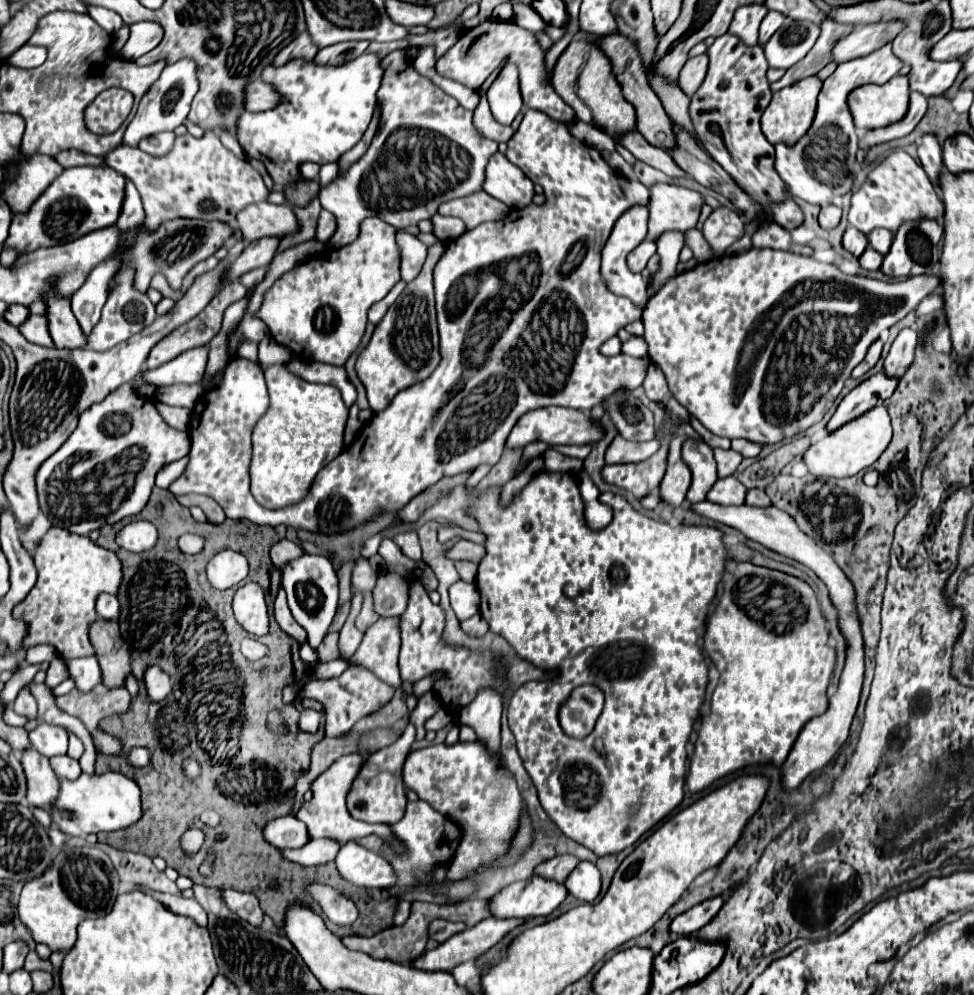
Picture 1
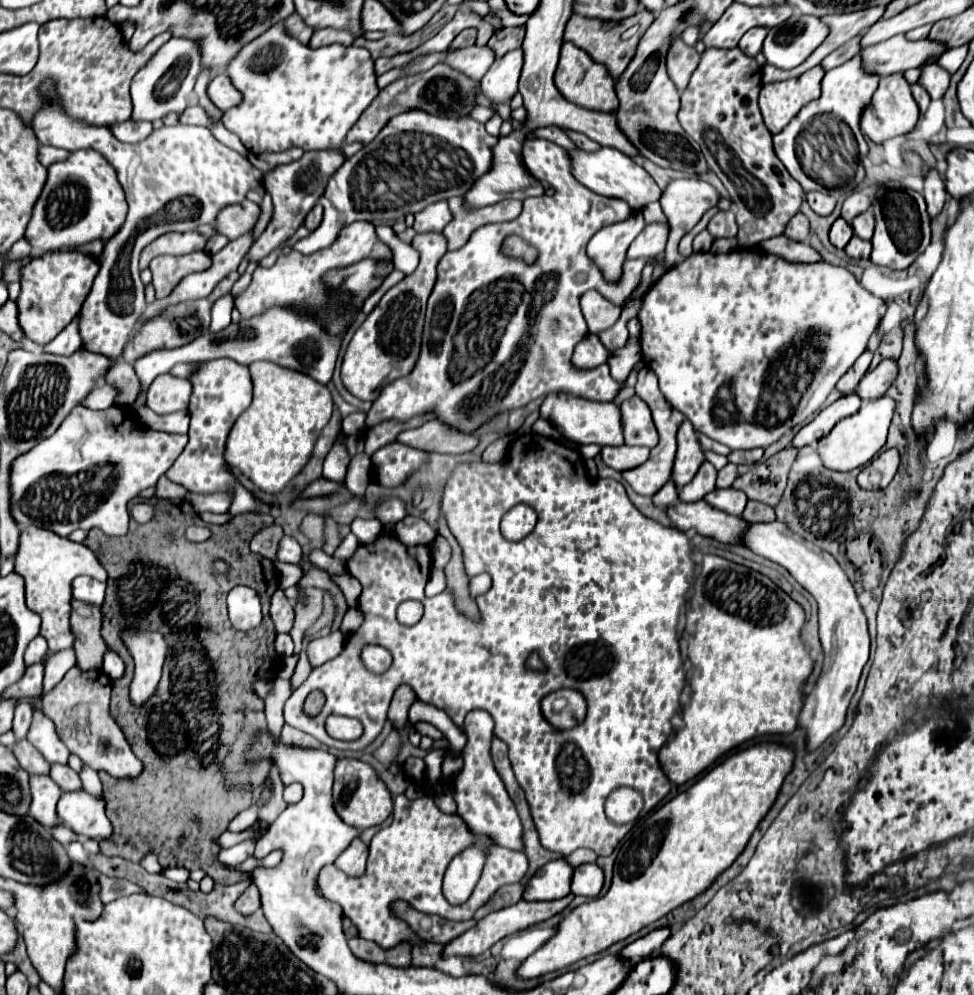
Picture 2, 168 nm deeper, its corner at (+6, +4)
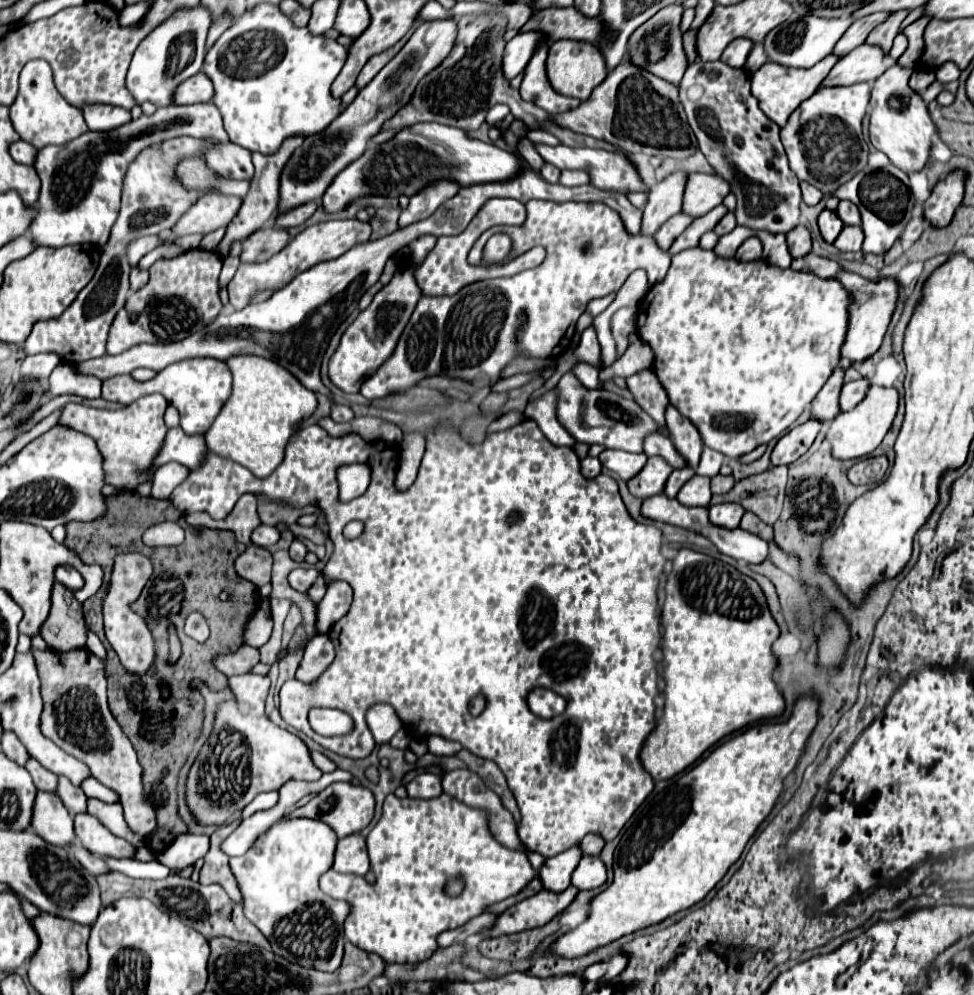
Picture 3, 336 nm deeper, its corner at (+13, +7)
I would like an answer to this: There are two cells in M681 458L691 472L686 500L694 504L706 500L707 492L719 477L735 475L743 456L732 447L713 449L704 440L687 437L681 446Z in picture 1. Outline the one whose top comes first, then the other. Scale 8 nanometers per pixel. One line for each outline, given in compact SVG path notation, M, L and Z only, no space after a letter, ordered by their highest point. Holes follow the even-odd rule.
M687 437L681 446L681 458L691 472L691 483L686 500L692 504L703 502L706 500L707 492L719 478L713 448L710 448L704 440Z
M714 448L713 455L717 463L717 476L724 478L735 475L739 464L742 462L743 456L736 450Z

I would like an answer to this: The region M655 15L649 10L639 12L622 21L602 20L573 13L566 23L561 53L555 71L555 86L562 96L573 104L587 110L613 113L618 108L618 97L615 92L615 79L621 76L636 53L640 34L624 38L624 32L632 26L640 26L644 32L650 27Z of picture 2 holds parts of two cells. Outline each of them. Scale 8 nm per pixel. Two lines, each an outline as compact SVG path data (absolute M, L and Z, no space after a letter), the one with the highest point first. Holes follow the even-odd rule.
M639 9L639 12L636 12L629 18L622 19L622 21L606 21L601 18L590 18L573 13L569 18L569 22L566 23L563 41L570 42L587 52L592 57L592 60L606 66L611 76L616 79L628 67L630 60L636 53L640 39L640 34L624 38L624 32L630 30L632 26L640 26L640 30L644 32L646 28L650 27L653 20L655 20L655 15L652 15L649 10L645 9Z
M563 41L561 53L555 71L555 86L562 96L573 104L578 104L587 110L613 113L618 108L618 97L615 92L615 78L608 72L606 66L595 62L592 57L578 46Z

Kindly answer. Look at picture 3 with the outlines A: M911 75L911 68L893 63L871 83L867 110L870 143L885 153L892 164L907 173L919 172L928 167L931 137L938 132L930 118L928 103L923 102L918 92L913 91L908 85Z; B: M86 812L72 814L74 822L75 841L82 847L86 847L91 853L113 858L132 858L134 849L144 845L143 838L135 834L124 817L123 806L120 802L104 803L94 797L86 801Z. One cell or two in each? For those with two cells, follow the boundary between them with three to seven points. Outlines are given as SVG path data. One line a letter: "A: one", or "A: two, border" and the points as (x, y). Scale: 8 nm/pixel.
A: one
B: two, border (86, 812), (90, 812), (113, 833), (124, 838), (134, 848)

